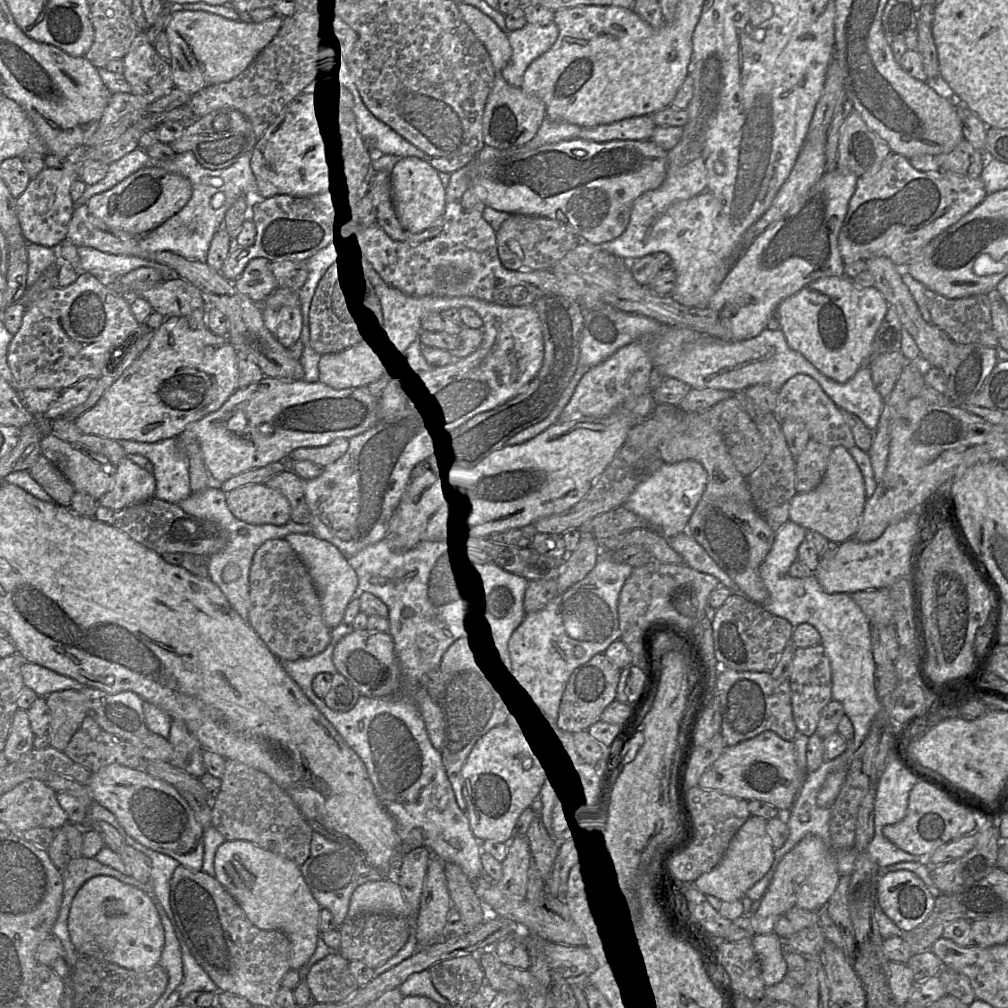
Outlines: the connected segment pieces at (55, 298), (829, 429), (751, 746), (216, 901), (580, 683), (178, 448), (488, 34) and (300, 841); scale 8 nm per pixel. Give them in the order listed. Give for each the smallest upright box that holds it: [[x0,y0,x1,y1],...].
[[7,272,140,393],[773,374,855,450],[698,731,804,811],[170,865,290,1007],[560,653,621,730],[120,437,191,503],[457,3,512,72],[211,760,313,866]]

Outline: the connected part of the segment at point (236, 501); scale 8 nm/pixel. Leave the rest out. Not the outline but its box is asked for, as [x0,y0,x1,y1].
[227,484,291,525]

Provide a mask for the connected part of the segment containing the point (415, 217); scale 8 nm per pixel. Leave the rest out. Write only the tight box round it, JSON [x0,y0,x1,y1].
[391,156,447,233]

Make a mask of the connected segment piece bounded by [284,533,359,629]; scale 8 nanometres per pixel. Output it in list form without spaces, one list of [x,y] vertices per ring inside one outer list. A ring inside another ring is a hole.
[[[312,533],[289,534],[284,538],[306,565],[319,593],[324,623],[333,629],[343,623],[344,613],[350,601],[358,595],[358,577],[343,554],[331,543]]]

